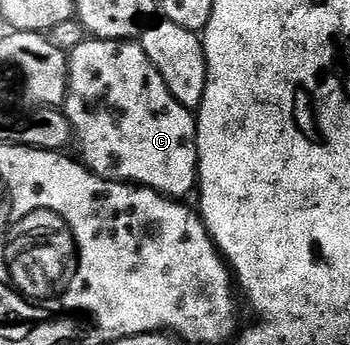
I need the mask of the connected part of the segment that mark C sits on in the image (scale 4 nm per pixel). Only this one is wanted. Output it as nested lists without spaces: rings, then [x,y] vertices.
[[[87,37],[76,49],[68,53],[70,76],[67,78],[67,93],[64,104],[64,114],[68,122],[73,138],[76,140],[76,147],[82,150],[80,161],[89,171],[96,173],[105,179],[115,179],[117,183],[128,183],[139,187],[147,187],[153,191],[159,191],[175,201],[181,200],[182,195],[186,195],[195,190],[198,182],[198,121],[195,112],[189,107],[180,105],[172,93],[168,93],[168,85],[164,85],[164,77],[156,73],[156,65],[148,61],[148,53],[144,53],[141,42],[131,41],[128,39],[104,40],[93,37]]]

